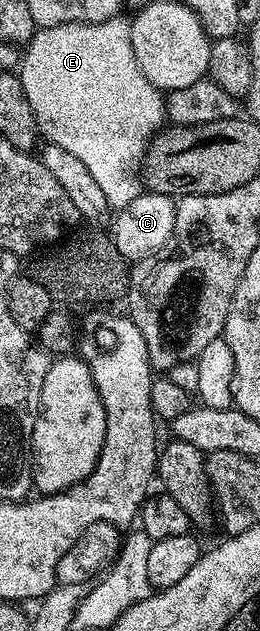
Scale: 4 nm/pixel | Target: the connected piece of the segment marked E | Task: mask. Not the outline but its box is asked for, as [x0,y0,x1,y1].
[19,19,167,210]

